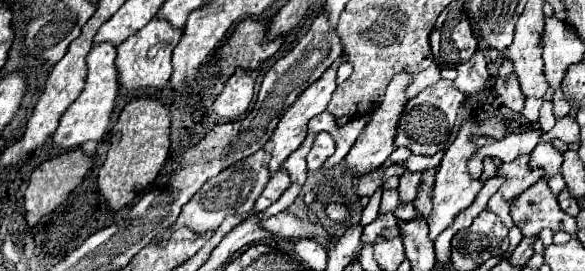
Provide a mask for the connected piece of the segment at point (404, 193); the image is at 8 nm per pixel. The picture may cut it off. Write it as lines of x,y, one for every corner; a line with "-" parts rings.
406,173
404,177
400,177
398,197
400,197
400,201
402,201
404,205
414,201
416,191
418,191
418,185
420,185
420,173

